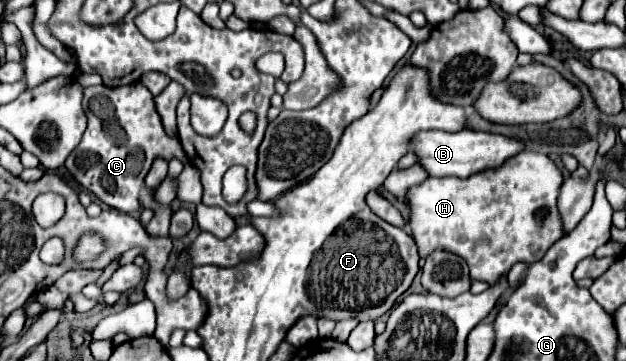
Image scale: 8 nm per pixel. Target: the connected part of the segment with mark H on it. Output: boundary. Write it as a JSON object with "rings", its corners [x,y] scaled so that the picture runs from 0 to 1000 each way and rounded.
{"rings":[[[837,418],[808,446],[799,468],[780,468],[760,479],[748,496],[732,490],[687,490],[674,512],[655,524],[655,629],[661,645],[661,668],[674,712],[690,701],[693,690],[712,690],[744,717],[751,740],[751,767],[792,789],[824,729],[853,729],[869,712],[869,701],[895,668],[901,645],[898,601],[891,590],[891,535],[898,518],[901,485],[891,457],[866,429]]]}

